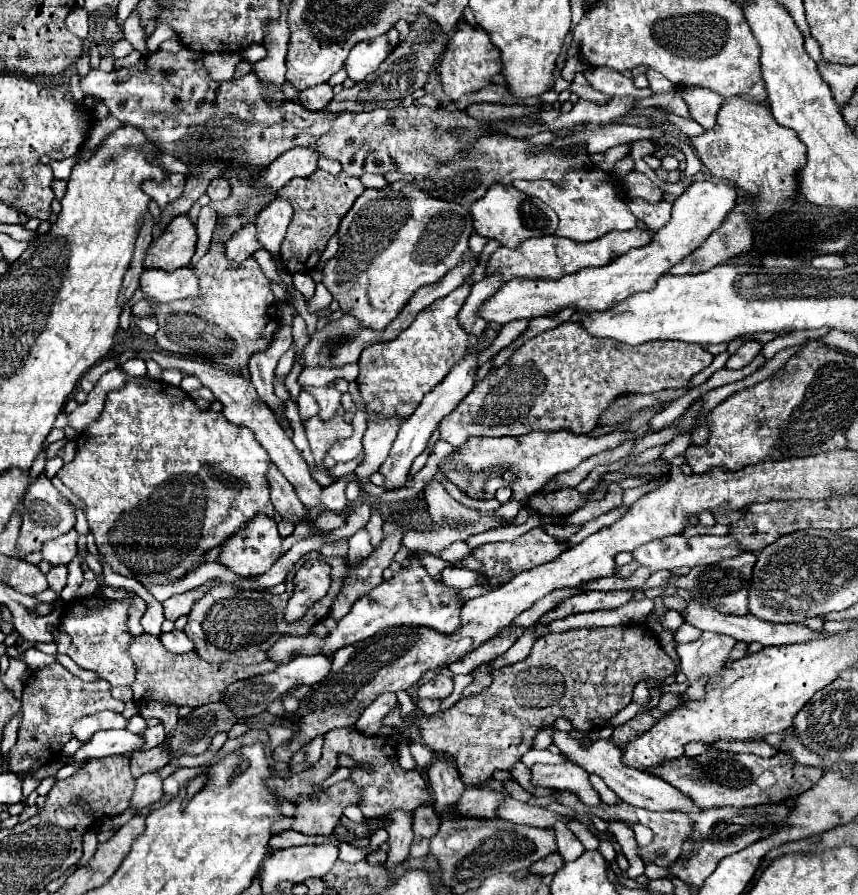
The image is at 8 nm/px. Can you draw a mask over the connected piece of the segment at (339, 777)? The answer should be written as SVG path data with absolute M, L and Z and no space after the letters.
M339 768L336 770L328 779L326 779L320 787L323 789L327 789L336 782L348 779L350 777L350 769L349 768Z

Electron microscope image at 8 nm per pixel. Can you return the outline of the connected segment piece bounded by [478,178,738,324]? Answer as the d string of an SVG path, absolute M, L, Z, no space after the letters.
M714 178L692 184L674 202L670 222L654 234L652 244L626 252L622 260L614 260L614 264L606 264L606 268L580 268L578 272L562 276L558 280L512 278L482 304L478 314L486 322L508 324L512 320L522 318L532 320L538 316L550 316L564 308L576 308L582 312L612 310L628 296L642 290L652 290L658 276L666 274L668 268L672 268L686 254L696 250L706 240L706 236L710 236L710 232L714 232L726 220L726 216L732 212L736 204L736 198L738 198L736 188L724 180Z

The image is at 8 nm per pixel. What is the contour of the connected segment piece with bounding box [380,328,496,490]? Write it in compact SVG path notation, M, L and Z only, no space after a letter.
M486 328L484 334L486 334L486 340L480 342L468 356L464 356L464 358L450 370L450 376L446 376L446 380L442 380L442 384L438 384L438 388L434 388L432 392L428 392L428 396L424 396L424 400L422 400L420 406L414 410L414 414L400 426L398 436L396 436L396 440L394 440L394 446L392 446L390 454L388 454L386 462L380 466L380 474L386 478L386 482L384 482L384 488L386 488L386 490L394 490L394 488L404 486L406 476L408 476L408 470L410 470L414 458L418 458L418 456L426 450L432 432L438 428L438 422L440 422L448 412L452 412L452 410L460 404L460 400L472 390L472 386L474 386L474 374L476 374L476 354L478 354L482 348L486 348L486 346L496 338L496 330Z

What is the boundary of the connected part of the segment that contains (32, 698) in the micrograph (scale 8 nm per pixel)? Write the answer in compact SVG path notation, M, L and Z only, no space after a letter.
M54 662L46 668L34 670L22 694L22 722L18 728L18 742L10 750L10 770L36 770L62 756L62 746L72 738L72 724L86 714L100 710L122 712L124 702L110 694L110 684L102 678L94 682L84 682L66 670L62 664Z

